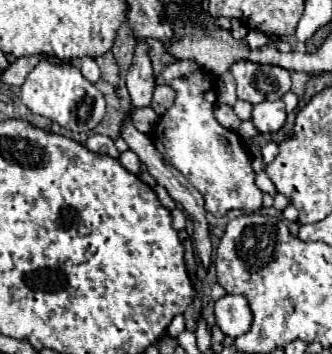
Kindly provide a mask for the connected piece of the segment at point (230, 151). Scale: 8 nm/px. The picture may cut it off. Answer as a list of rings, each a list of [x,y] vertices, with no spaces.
[[[175,61],[173,65],[165,67],[163,73],[157,77],[157,85],[171,85],[175,89],[175,101],[173,105],[161,115],[157,121],[157,129],[153,129],[153,145],[161,151],[163,159],[169,161],[175,169],[183,173],[183,177],[205,197],[205,211],[213,213],[215,217],[225,217],[231,209],[241,209],[245,213],[253,213],[261,207],[263,193],[255,185],[255,171],[251,169],[251,157],[247,149],[241,143],[241,137],[237,131],[225,129],[215,117],[213,117],[213,105],[217,101],[215,81],[211,73],[201,69],[195,61]]]

